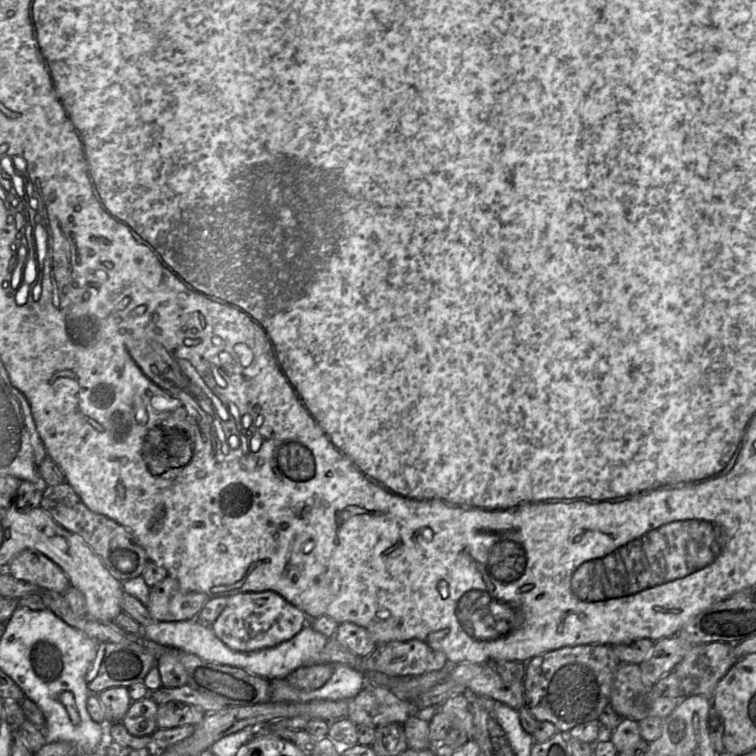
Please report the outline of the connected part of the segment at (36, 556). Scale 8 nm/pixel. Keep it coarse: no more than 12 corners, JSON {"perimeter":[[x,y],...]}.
{"perimeter":[[38,551],[9,562],[13,578],[63,594],[69,579]]}

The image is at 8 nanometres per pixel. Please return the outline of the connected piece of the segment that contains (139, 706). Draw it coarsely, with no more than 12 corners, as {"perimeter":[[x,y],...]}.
{"perimeter":[[132,701],[121,724],[132,736],[158,729],[159,705]]}

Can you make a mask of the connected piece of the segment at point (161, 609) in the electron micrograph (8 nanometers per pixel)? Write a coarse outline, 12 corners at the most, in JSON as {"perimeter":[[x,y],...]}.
{"perimeter":[[165,577],[151,587],[155,622],[195,619],[210,597]]}

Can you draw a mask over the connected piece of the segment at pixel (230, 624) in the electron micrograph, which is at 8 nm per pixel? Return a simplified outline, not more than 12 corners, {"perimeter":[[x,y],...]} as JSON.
{"perimeter":[[275,591],[227,597],[211,625],[231,650],[294,637],[302,610]]}

